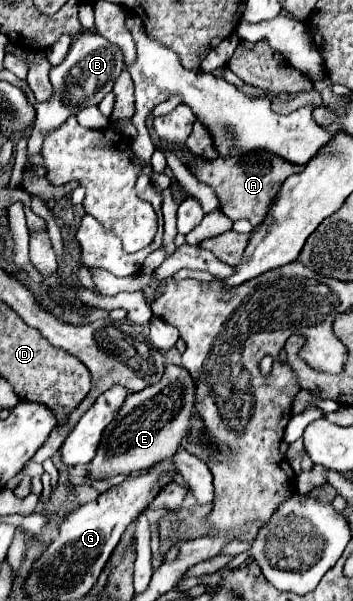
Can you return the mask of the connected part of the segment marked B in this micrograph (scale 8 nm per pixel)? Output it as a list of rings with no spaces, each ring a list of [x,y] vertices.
[[[85,31],[83,35],[79,35],[73,41],[65,61],[61,65],[53,67],[49,73],[51,85],[53,85],[51,99],[35,105],[37,119],[33,123],[31,137],[27,143],[27,157],[39,155],[41,141],[45,141],[45,135],[49,135],[49,131],[55,131],[57,127],[61,127],[61,123],[65,123],[65,119],[69,119],[69,115],[77,115],[81,109],[97,105],[113,89],[113,83],[121,71],[123,71],[123,53],[117,45],[109,43],[107,39],[103,39],[97,33]]]

